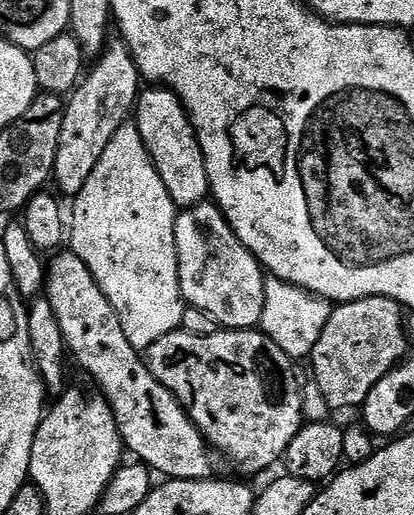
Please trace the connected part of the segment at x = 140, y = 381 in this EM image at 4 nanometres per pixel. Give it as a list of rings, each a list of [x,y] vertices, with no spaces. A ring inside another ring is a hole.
[[[71,251],[57,252],[51,260],[46,265],[46,296],[50,307],[54,307],[54,315],[58,315],[67,352],[71,360],[73,357],[96,380],[96,385],[100,388],[97,390],[107,399],[108,406],[116,416],[125,450],[129,454],[133,453],[137,462],[147,465],[159,476],[161,473],[161,478],[174,481],[209,480],[213,476],[213,450],[201,435],[200,428],[192,422],[189,413],[180,405],[180,400],[166,387],[162,387],[162,383],[158,383],[158,379],[150,372],[141,350],[135,349],[130,339],[126,339],[126,331],[122,331],[122,323],[114,307],[110,299],[102,295],[102,287],[98,287],[94,275],[90,275],[90,267],[86,267],[86,263],[82,263],[82,259],[78,259],[78,255]]]

